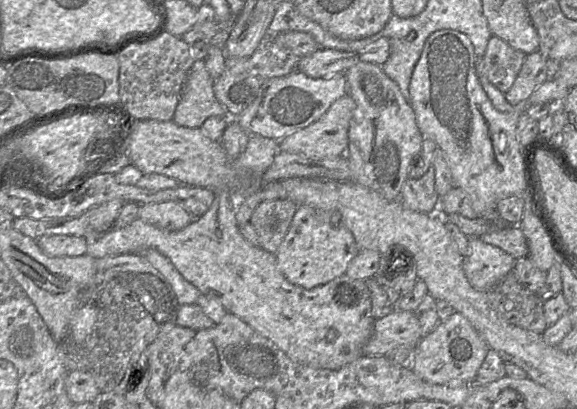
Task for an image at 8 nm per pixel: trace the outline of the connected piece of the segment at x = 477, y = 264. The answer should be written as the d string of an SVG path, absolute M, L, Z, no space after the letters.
M469 237L468 255L463 270L470 285L480 291L489 291L499 284L514 268L516 259L501 248Z

